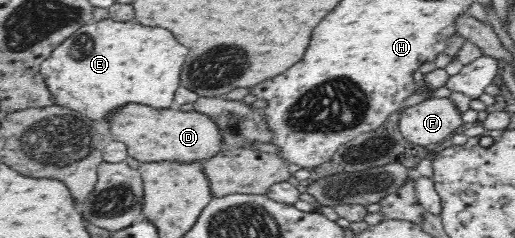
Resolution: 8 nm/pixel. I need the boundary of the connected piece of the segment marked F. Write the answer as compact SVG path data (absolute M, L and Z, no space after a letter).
M433 98L403 108L398 119L401 135L417 145L431 145L433 150L445 145L459 129L462 113L449 98Z

